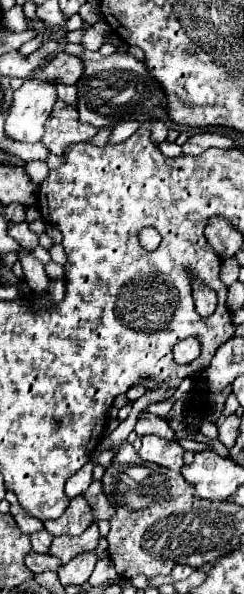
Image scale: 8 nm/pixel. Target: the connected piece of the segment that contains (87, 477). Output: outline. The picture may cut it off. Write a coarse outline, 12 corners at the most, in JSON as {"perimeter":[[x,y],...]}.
{"perimeter":[[92,457],[72,479],[66,481],[68,497],[86,491],[92,483]]}

